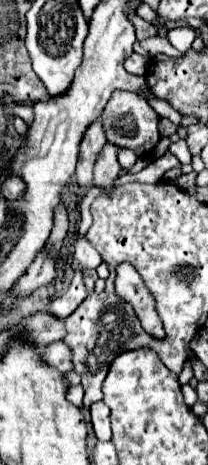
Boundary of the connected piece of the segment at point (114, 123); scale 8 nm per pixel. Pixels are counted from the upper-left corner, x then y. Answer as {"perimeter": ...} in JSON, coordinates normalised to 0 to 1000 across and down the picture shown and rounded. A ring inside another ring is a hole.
{"perimeter":[[[558,191],[510,226],[510,234],[490,239],[500,252],[500,273],[510,273],[510,295],[529,308],[596,316],[596,320],[635,320],[663,338],[721,338],[750,308],[769,303],[769,286],[760,286],[760,243],[712,226],[712,217],[692,209],[673,209],[663,200],[635,196],[587,196]]]}

